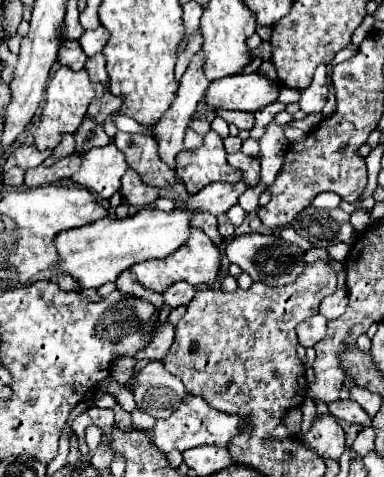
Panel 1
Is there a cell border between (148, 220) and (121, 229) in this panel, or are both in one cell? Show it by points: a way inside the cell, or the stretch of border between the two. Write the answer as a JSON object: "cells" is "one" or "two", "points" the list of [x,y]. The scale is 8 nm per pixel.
{"cells":"one","points":[[134,226]]}

